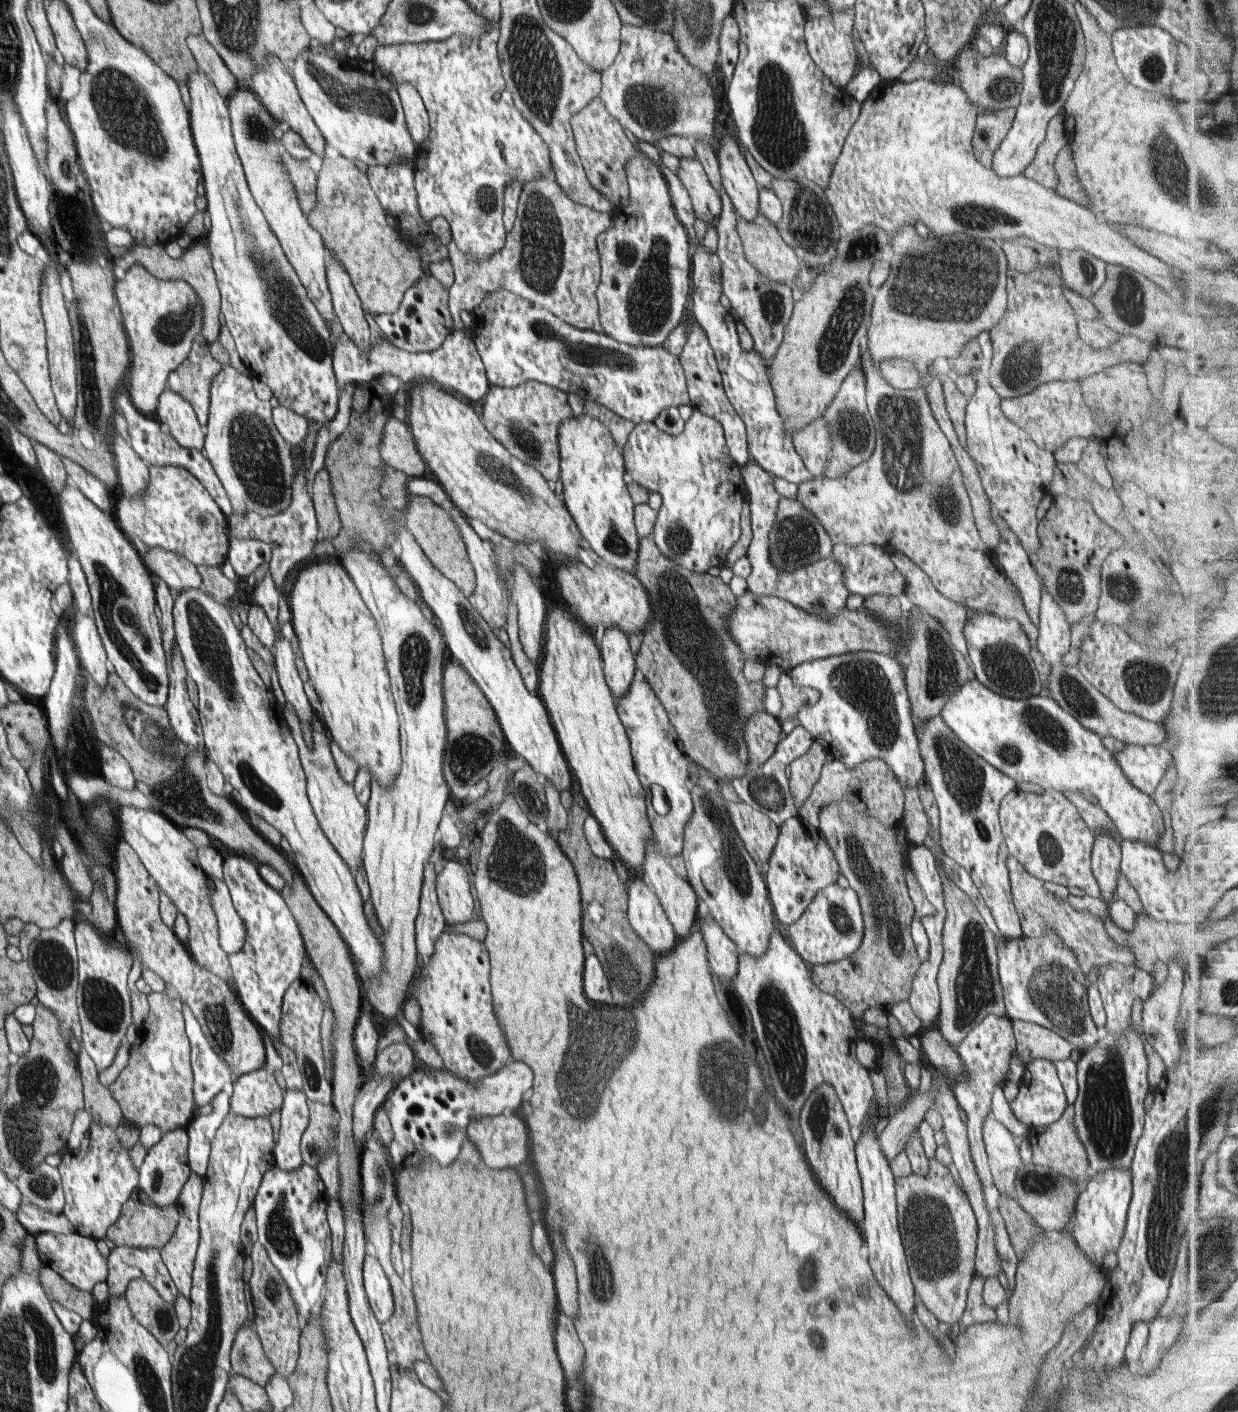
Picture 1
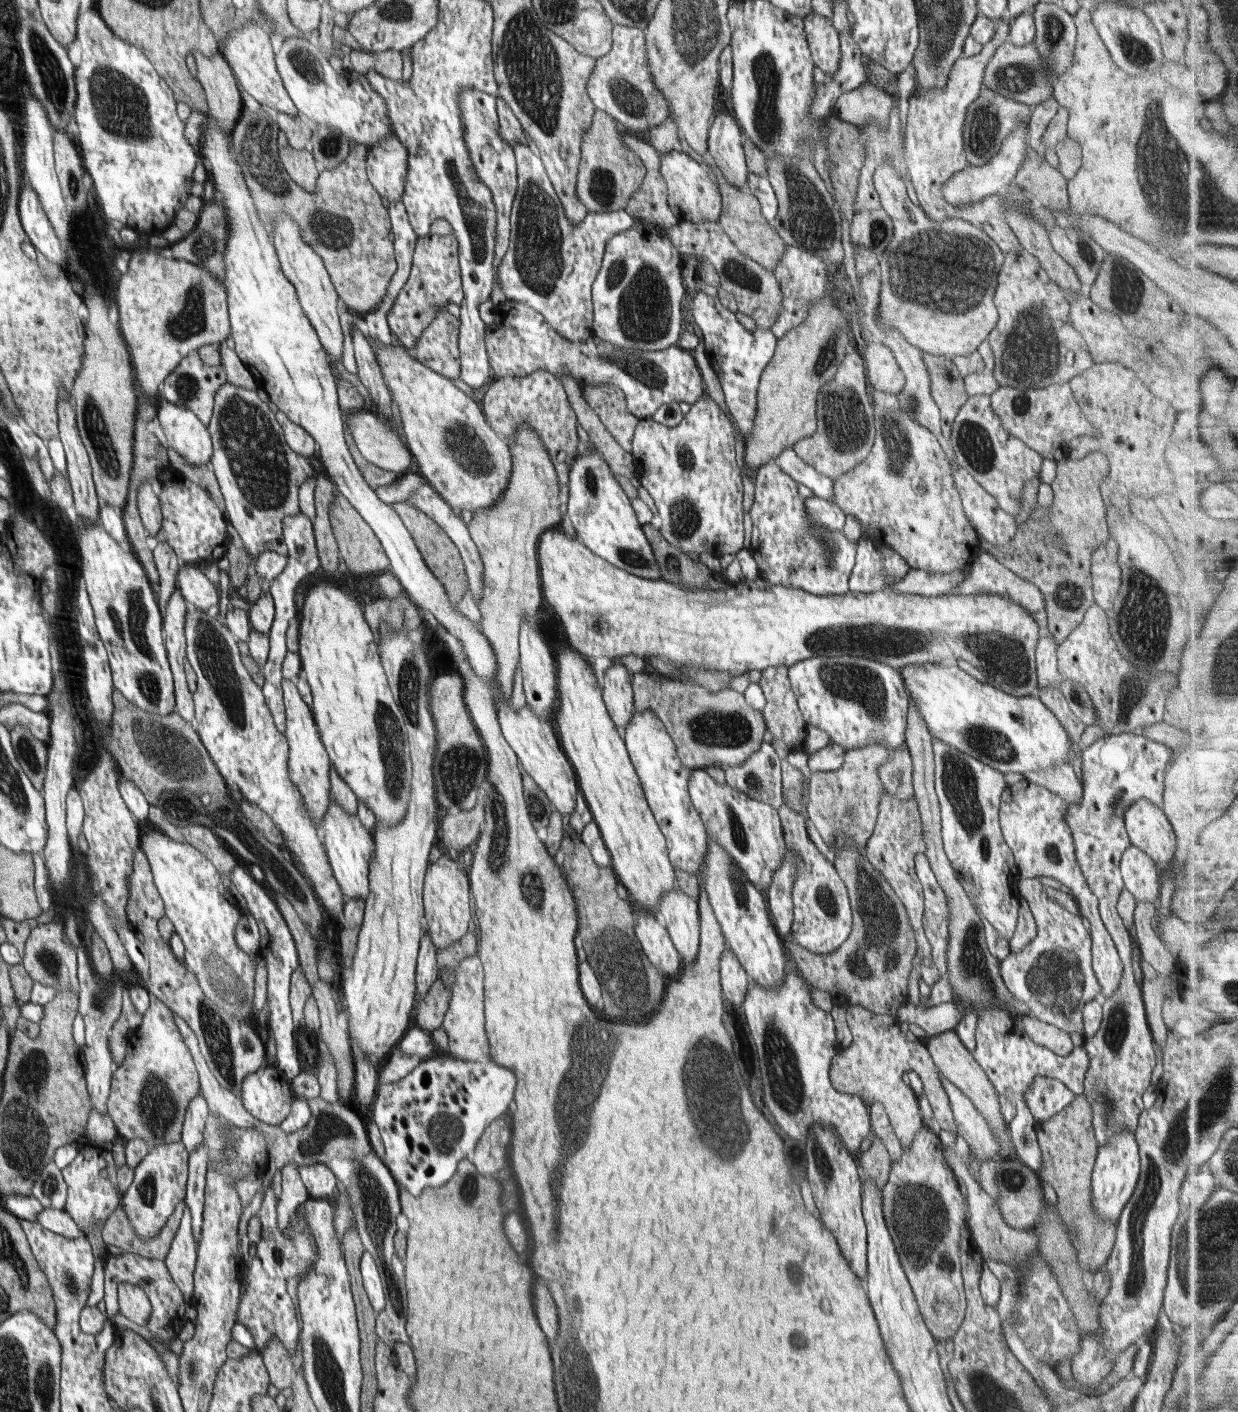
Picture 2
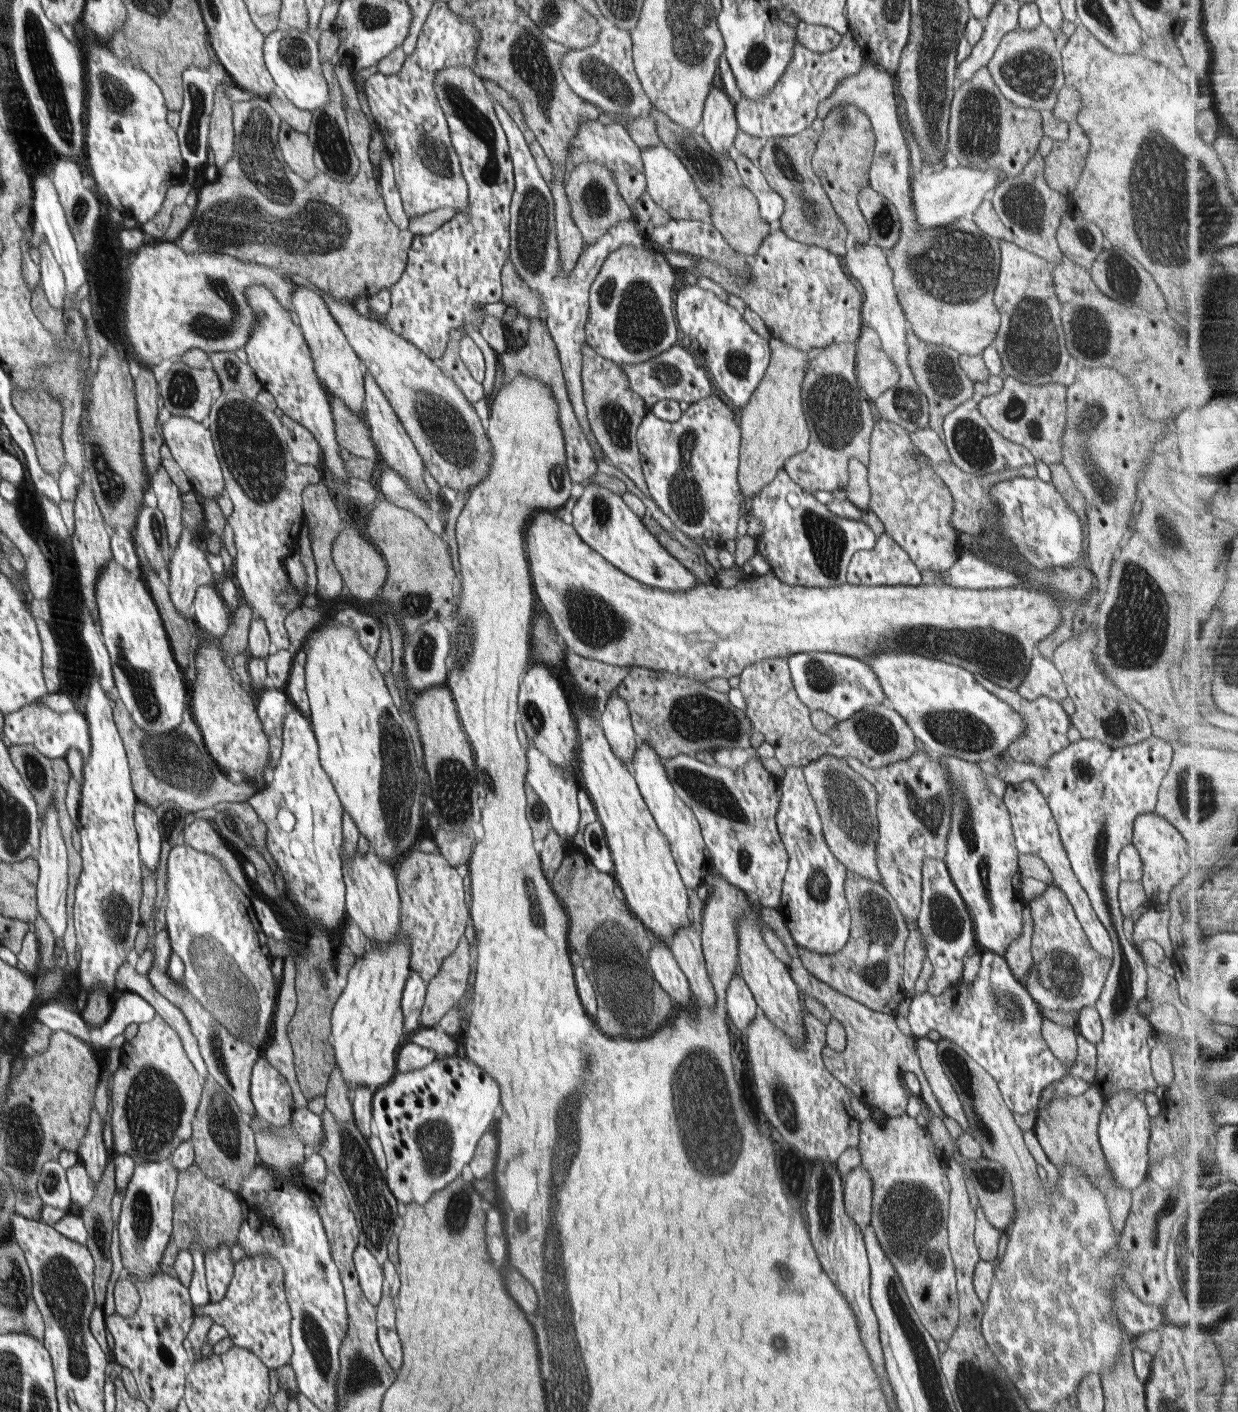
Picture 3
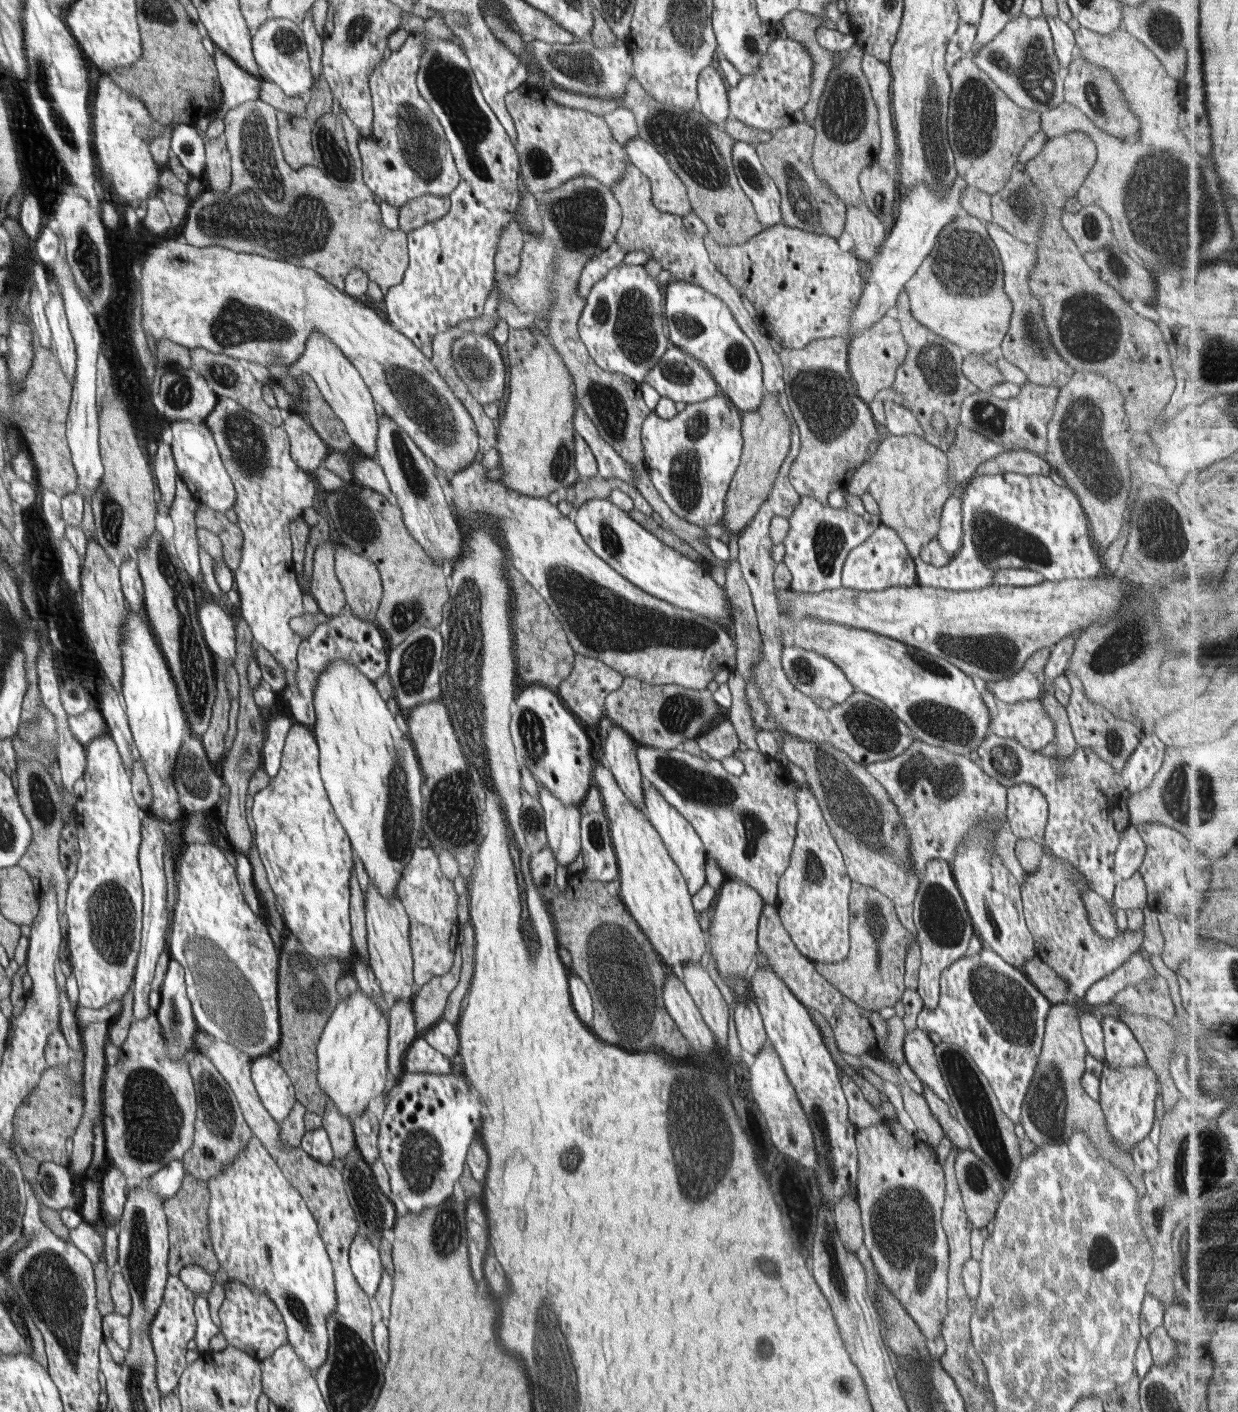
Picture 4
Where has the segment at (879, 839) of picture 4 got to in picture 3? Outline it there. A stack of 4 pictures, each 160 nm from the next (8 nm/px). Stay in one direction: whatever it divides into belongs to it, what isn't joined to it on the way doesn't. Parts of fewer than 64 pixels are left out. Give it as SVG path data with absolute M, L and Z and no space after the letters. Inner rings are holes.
M830 754L822 755L818 760L802 766L810 794L817 804L819 817L823 821L823 837L827 841L833 855L851 873L858 873L864 878L880 883L880 873L876 866L876 845L878 840L877 821L877 792L875 788L860 775L860 788L853 784L852 779L845 773L850 766L844 757L836 757ZM864 790L868 790L864 794ZM828 830L836 832L840 836L840 848L836 848L834 834L828 834ZM904 917L904 920L906 921L907 928L909 930L909 936L908 936L908 941L906 941L906 951L904 951L902 987L904 988L905 997L908 998L910 997L910 993L914 991L914 986L918 981L919 974L921 973L923 962L924 960L926 960L927 957L927 951L925 950L925 942L923 941L923 935L919 932L919 930L916 930L917 924L914 923L914 921L908 921L906 917Z

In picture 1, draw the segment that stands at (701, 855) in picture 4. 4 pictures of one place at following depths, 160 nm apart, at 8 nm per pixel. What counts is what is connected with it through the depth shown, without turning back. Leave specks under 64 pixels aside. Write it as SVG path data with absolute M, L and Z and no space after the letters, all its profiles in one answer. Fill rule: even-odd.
M640 669L635 672L626 694L618 699L616 708L620 722L626 729L629 738L635 771L645 790L647 817L657 845L667 858L681 854L685 824L694 812L691 790L684 785L690 777L692 760L683 751L682 742L678 739L674 726L670 723L667 710L654 690L651 689L650 683ZM651 784L660 784L665 790L666 798L670 803L670 810L666 815L656 813L652 807Z

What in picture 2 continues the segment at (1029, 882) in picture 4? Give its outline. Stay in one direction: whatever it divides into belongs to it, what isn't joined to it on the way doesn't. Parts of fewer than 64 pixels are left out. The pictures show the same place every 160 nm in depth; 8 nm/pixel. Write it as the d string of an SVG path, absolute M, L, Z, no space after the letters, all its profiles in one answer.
M1019 878L1017 884L1018 895L1024 897L1033 913L1036 922L1037 935L1032 942L1028 942L1020 952L1009 955L999 963L999 973L1007 990L1028 1008L1030 1015L1042 1022L1057 1026L1060 1030L1084 1036L1082 1006L1094 999L1101 999L1102 987L1092 967L1091 936L1086 929L1086 923L1079 915L1072 915L1067 909L1046 894L1045 885L1036 878Z

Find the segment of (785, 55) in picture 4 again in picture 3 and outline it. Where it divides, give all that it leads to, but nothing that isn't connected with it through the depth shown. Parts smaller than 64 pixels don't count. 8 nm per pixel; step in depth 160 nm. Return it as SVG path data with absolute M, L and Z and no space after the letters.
M850 32L842 36L840 45L824 54L812 52L796 42L793 61L768 95L760 99L740 96L740 101L735 106L739 130L763 139L792 136L806 130L817 118L818 105L828 95L832 95L847 76L860 72L865 64L863 57L861 48L852 40Z

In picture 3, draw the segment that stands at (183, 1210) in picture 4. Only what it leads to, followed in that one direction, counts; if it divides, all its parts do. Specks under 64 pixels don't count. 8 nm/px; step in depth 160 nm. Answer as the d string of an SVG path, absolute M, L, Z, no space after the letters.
M196 1163L180 1172L178 1182L173 1202L173 1234L161 1258L162 1264L168 1268L172 1268L179 1250L188 1249L191 1252L193 1234L187 1225L189 1220L197 1224L204 1254L217 1249L219 1244L236 1243L241 1220L243 1220L243 1210L238 1204L237 1194L210 1180Z

